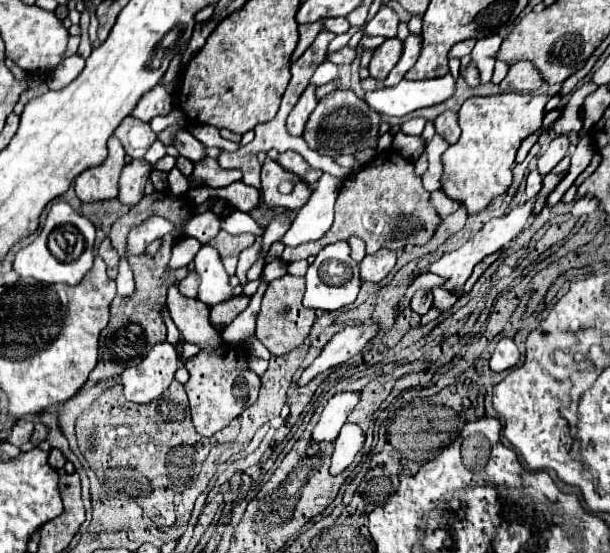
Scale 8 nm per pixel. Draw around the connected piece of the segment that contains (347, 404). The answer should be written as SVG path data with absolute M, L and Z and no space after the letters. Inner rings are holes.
M344 390L334 394L328 404L324 406L324 412L316 424L316 428L312 430L312 438L314 440L336 440L340 428L344 426L348 414L352 412L352 408L358 404L360 400L360 392L352 392L352 390Z

